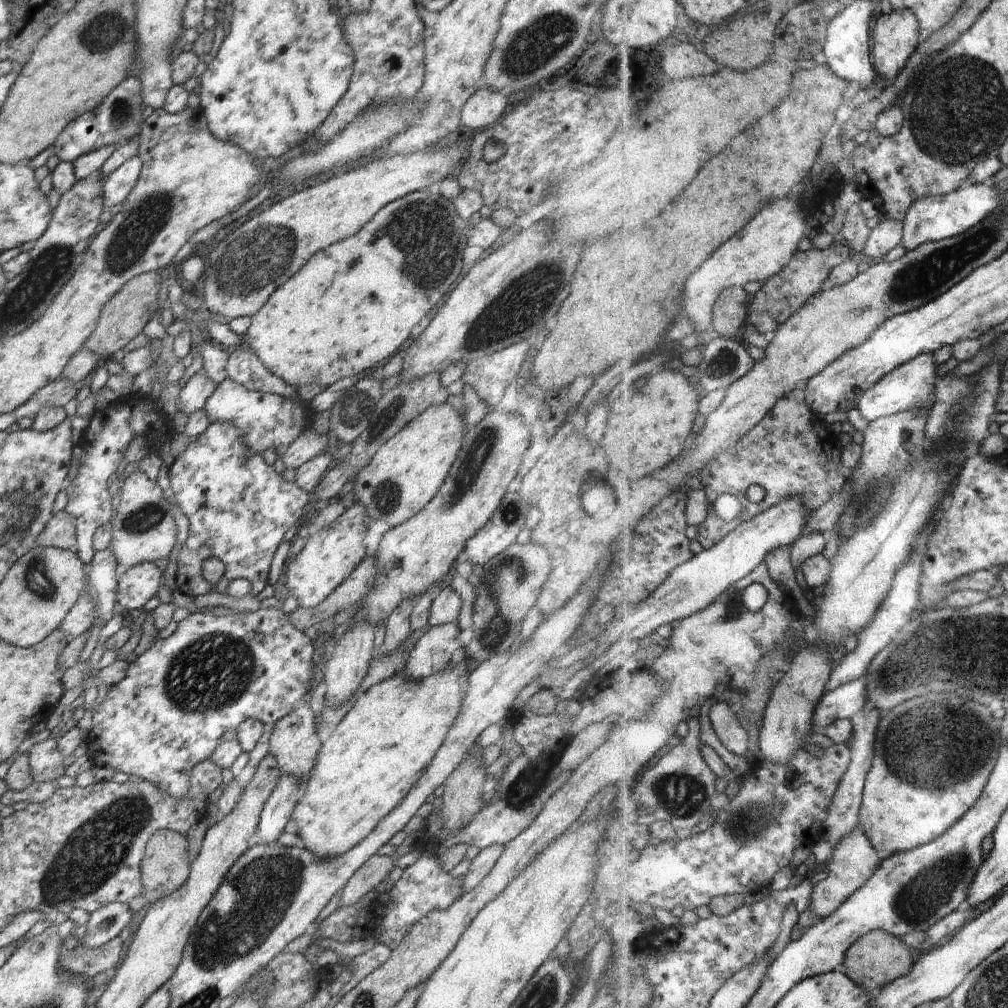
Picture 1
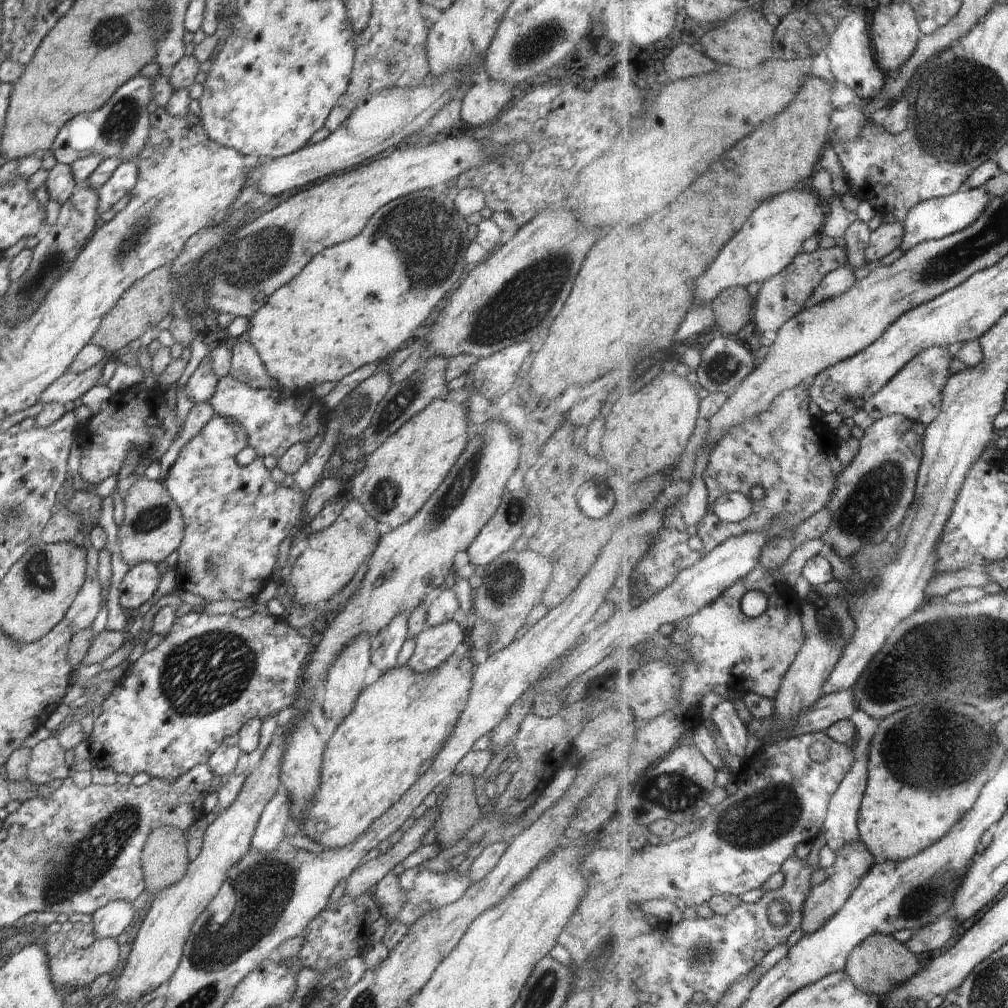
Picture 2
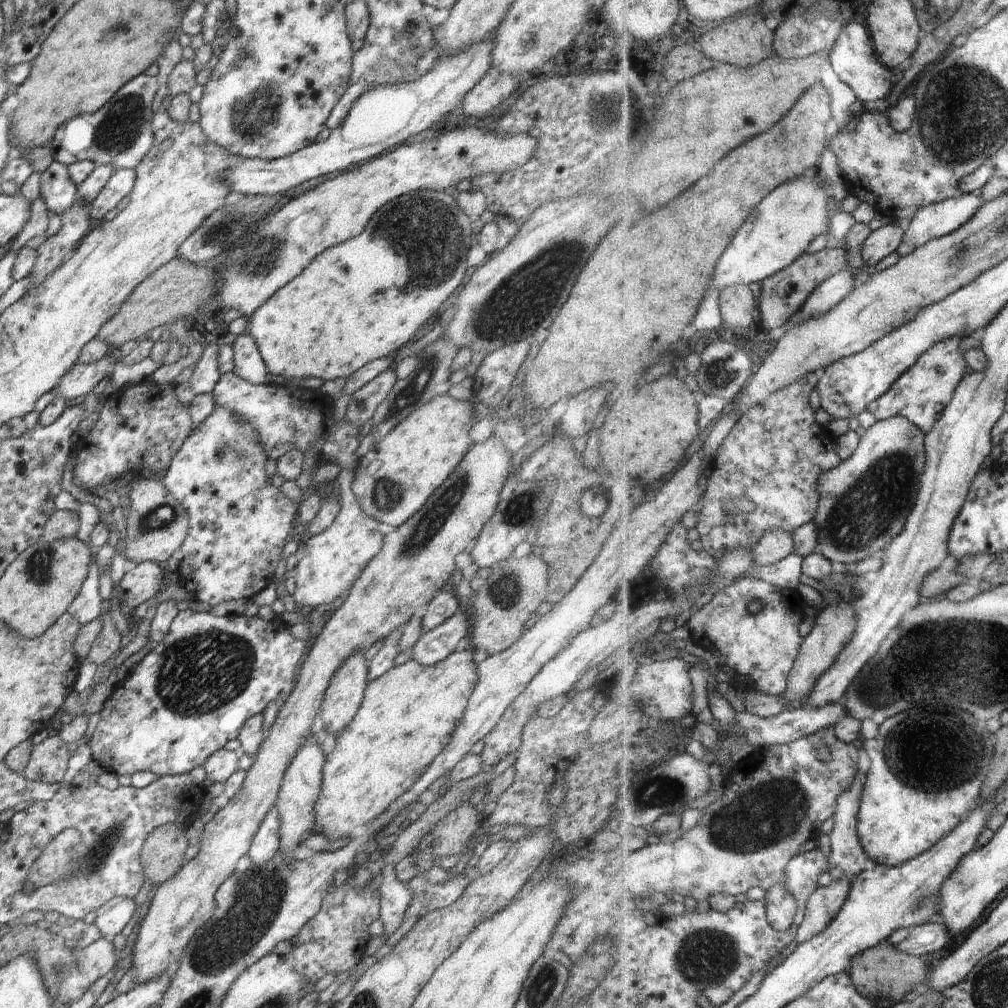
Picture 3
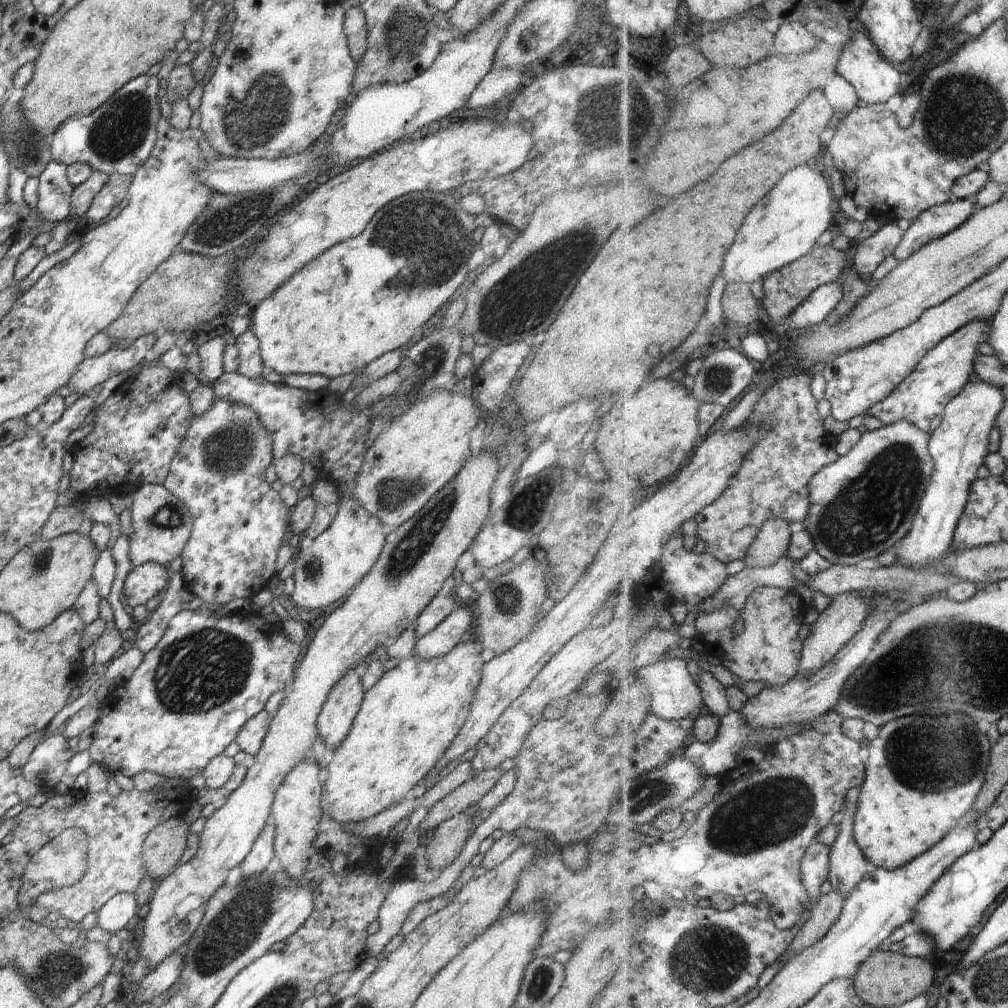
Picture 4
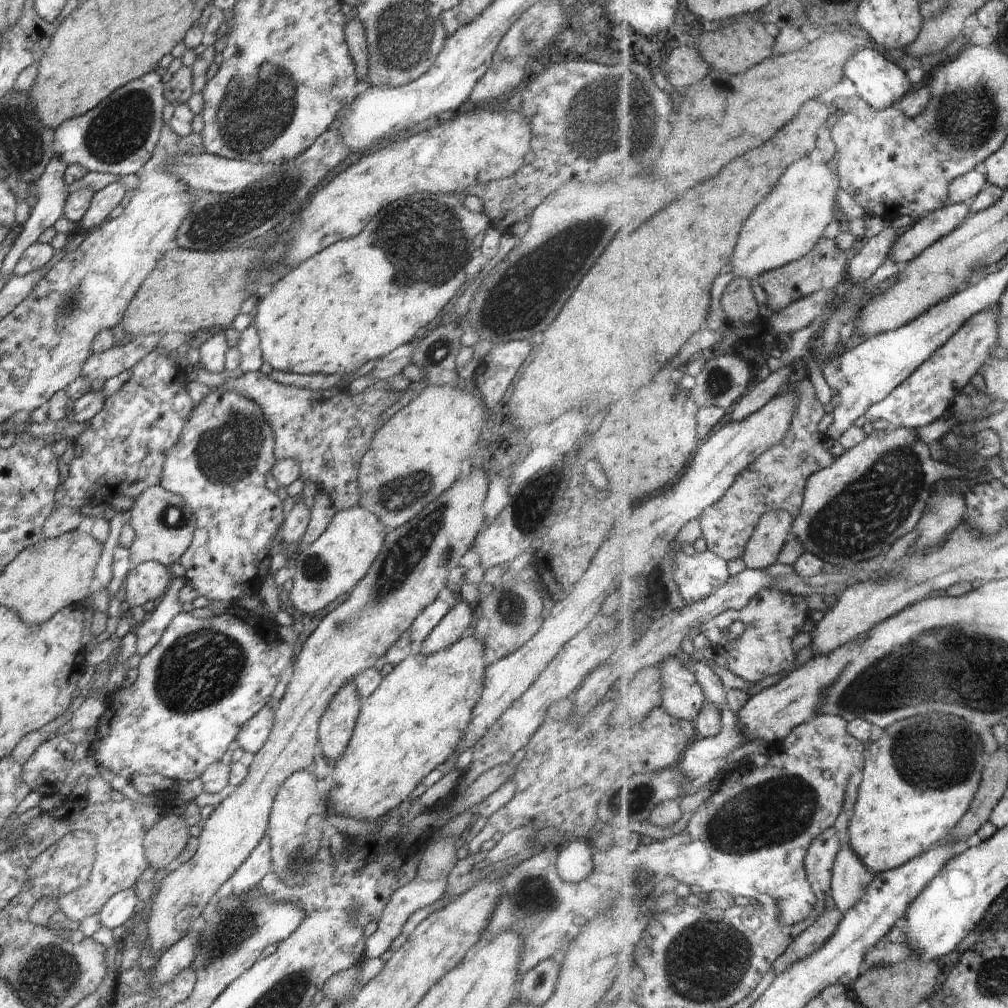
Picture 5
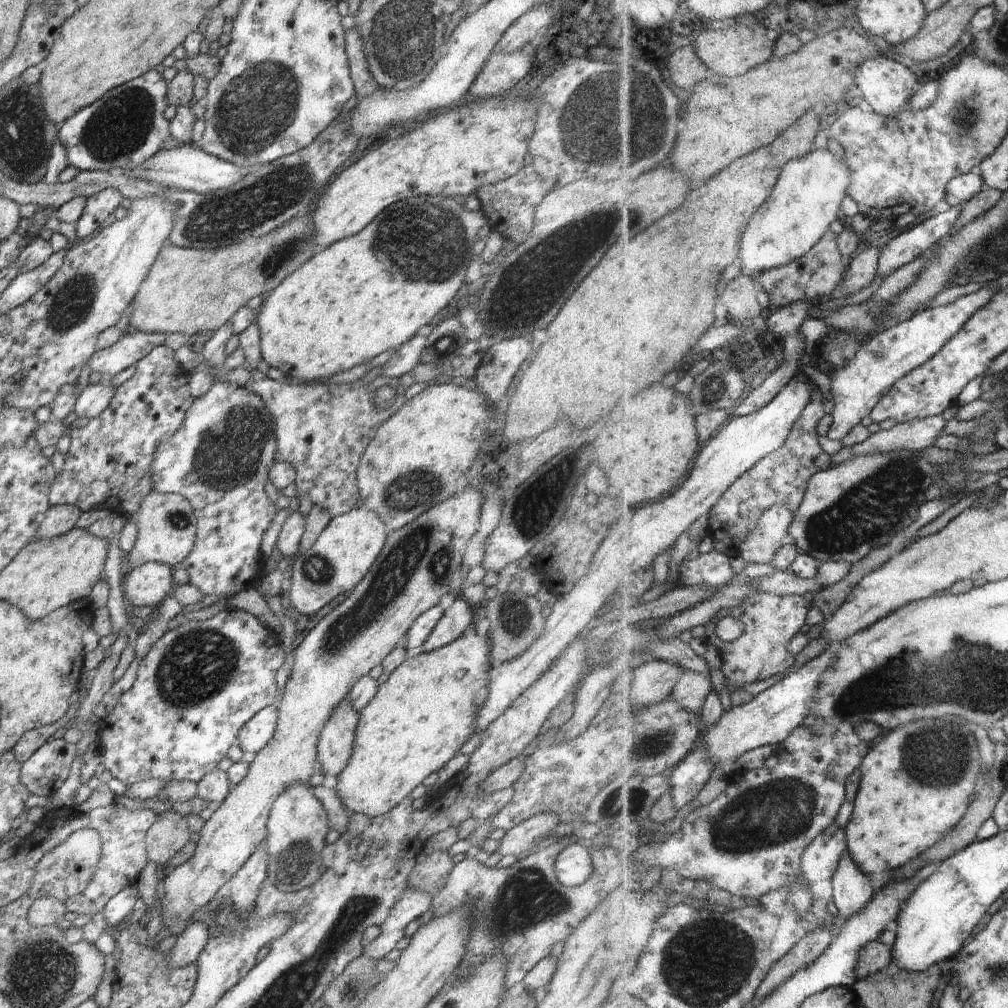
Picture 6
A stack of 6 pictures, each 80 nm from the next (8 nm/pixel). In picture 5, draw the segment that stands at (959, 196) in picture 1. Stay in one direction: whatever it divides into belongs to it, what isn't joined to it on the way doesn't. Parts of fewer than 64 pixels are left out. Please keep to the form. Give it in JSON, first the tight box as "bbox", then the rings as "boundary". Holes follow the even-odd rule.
{"bbox":[890,202,972,267],"boundary":[[[972,202],[951,203],[927,214],[898,238],[890,258],[901,267],[911,264],[926,249],[952,234],[972,214],[971,208]]]}

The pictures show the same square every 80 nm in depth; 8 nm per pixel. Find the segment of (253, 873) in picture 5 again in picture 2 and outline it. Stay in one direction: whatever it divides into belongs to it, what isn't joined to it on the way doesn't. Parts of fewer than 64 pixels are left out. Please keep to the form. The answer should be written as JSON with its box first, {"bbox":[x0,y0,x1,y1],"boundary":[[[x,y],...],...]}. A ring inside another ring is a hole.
{"bbox":[251,790,289,854],"boundary":[[[284,790],[276,793],[264,807],[255,828],[251,848],[260,854],[270,854],[286,838],[284,826],[289,819],[289,798]]]}

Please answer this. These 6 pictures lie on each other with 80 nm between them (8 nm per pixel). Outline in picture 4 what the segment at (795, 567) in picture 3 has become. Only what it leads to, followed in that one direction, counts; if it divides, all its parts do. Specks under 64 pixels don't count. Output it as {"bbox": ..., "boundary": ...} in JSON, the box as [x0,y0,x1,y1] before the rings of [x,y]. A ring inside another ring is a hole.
{"bbox":[696,555,799,615],"boundary":[[[786,555],[771,567],[746,566],[737,575],[729,577],[711,599],[696,608],[698,615],[720,611],[725,605],[734,606],[742,612],[751,594],[762,587],[785,588],[796,592],[799,581],[792,576],[794,565],[799,566],[799,563]]]}

